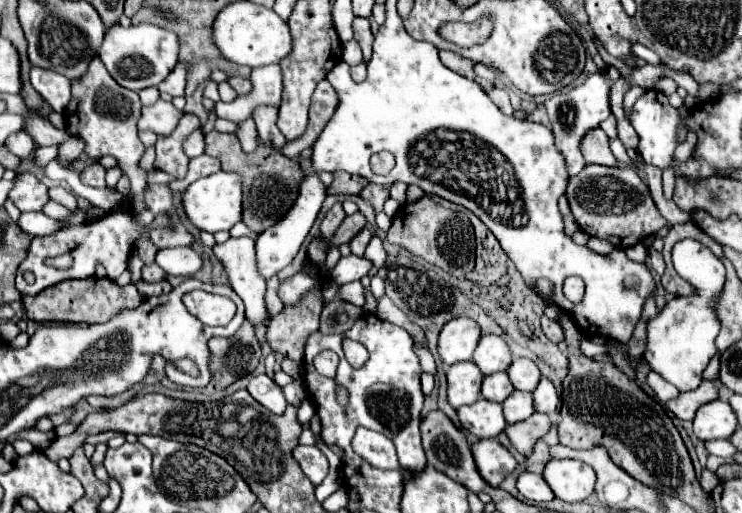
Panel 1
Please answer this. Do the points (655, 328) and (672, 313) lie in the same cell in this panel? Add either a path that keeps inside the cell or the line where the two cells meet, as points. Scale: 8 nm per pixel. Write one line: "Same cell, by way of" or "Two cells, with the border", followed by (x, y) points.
Same cell, by way of (663, 321)

